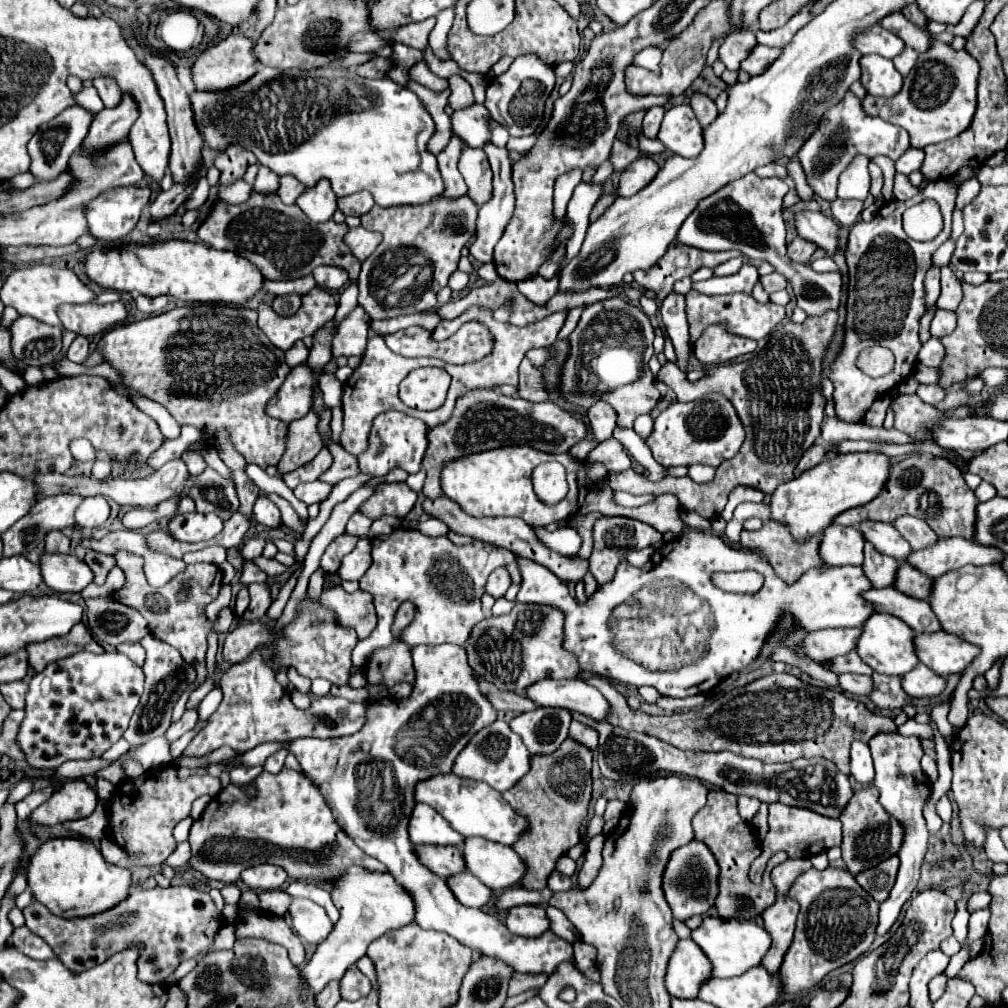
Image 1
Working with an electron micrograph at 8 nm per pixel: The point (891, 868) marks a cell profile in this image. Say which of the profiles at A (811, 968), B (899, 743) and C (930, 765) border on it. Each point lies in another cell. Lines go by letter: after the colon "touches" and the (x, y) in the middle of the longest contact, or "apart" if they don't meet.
A: touches (865, 890)
B: touches (894, 880)
C: apart

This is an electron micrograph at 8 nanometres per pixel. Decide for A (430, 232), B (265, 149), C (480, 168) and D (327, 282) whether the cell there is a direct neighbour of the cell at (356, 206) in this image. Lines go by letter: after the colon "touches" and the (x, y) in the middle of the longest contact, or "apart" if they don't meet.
A: touches (368, 210)
B: touches (360, 191)
C: apart
D: apart

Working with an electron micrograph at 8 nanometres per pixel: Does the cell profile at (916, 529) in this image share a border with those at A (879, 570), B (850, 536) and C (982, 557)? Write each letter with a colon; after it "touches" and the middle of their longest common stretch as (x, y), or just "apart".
A: apart
B: apart
C: touches (925, 547)

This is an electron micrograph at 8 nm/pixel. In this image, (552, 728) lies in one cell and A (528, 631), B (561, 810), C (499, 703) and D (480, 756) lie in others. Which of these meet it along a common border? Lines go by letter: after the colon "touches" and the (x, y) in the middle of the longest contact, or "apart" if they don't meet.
A: apart
B: touches (552, 751)
C: touches (529, 710)
D: touches (520, 737)

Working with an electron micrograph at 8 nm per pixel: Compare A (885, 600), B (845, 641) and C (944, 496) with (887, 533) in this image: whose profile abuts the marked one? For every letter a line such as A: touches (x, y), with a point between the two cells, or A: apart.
A: apart
B: apart
C: touches (874, 520)

